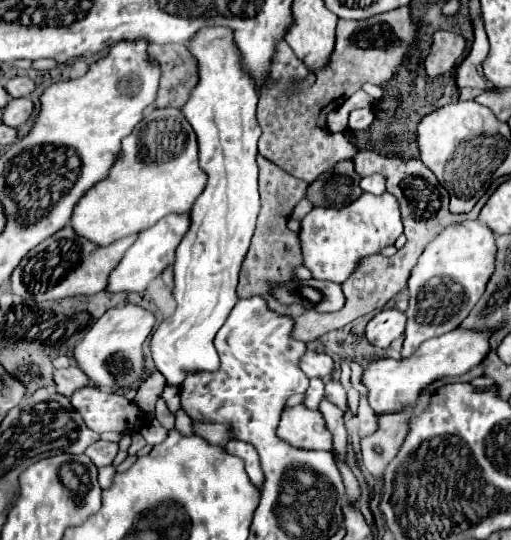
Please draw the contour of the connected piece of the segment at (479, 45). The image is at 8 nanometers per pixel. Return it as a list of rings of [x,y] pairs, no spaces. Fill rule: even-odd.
[[[477,17],[473,21],[473,31],[475,31],[475,41],[473,41],[473,47],[467,55],[467,61],[473,61],[473,59],[481,59],[485,61],[487,53],[489,53],[489,41],[487,41],[487,35],[485,35],[485,29],[483,29],[483,19]]]

